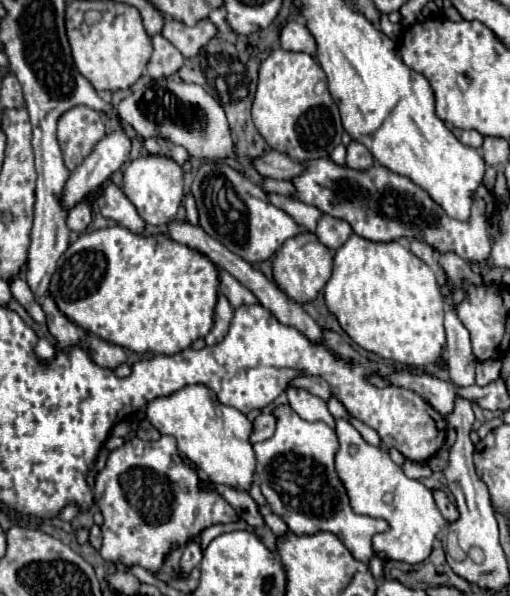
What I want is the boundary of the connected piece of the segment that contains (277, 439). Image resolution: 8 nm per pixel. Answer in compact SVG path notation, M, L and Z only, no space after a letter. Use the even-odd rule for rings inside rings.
M289 406L275 408L277 430L273 438L253 444L257 456L257 482L271 510L281 516L289 530L297 536L317 532L335 534L353 554L355 560L369 564L375 556L373 536L387 532L389 524L381 518L357 516L349 506L347 490L335 470L335 454L339 450L337 434L325 422L307 422Z

